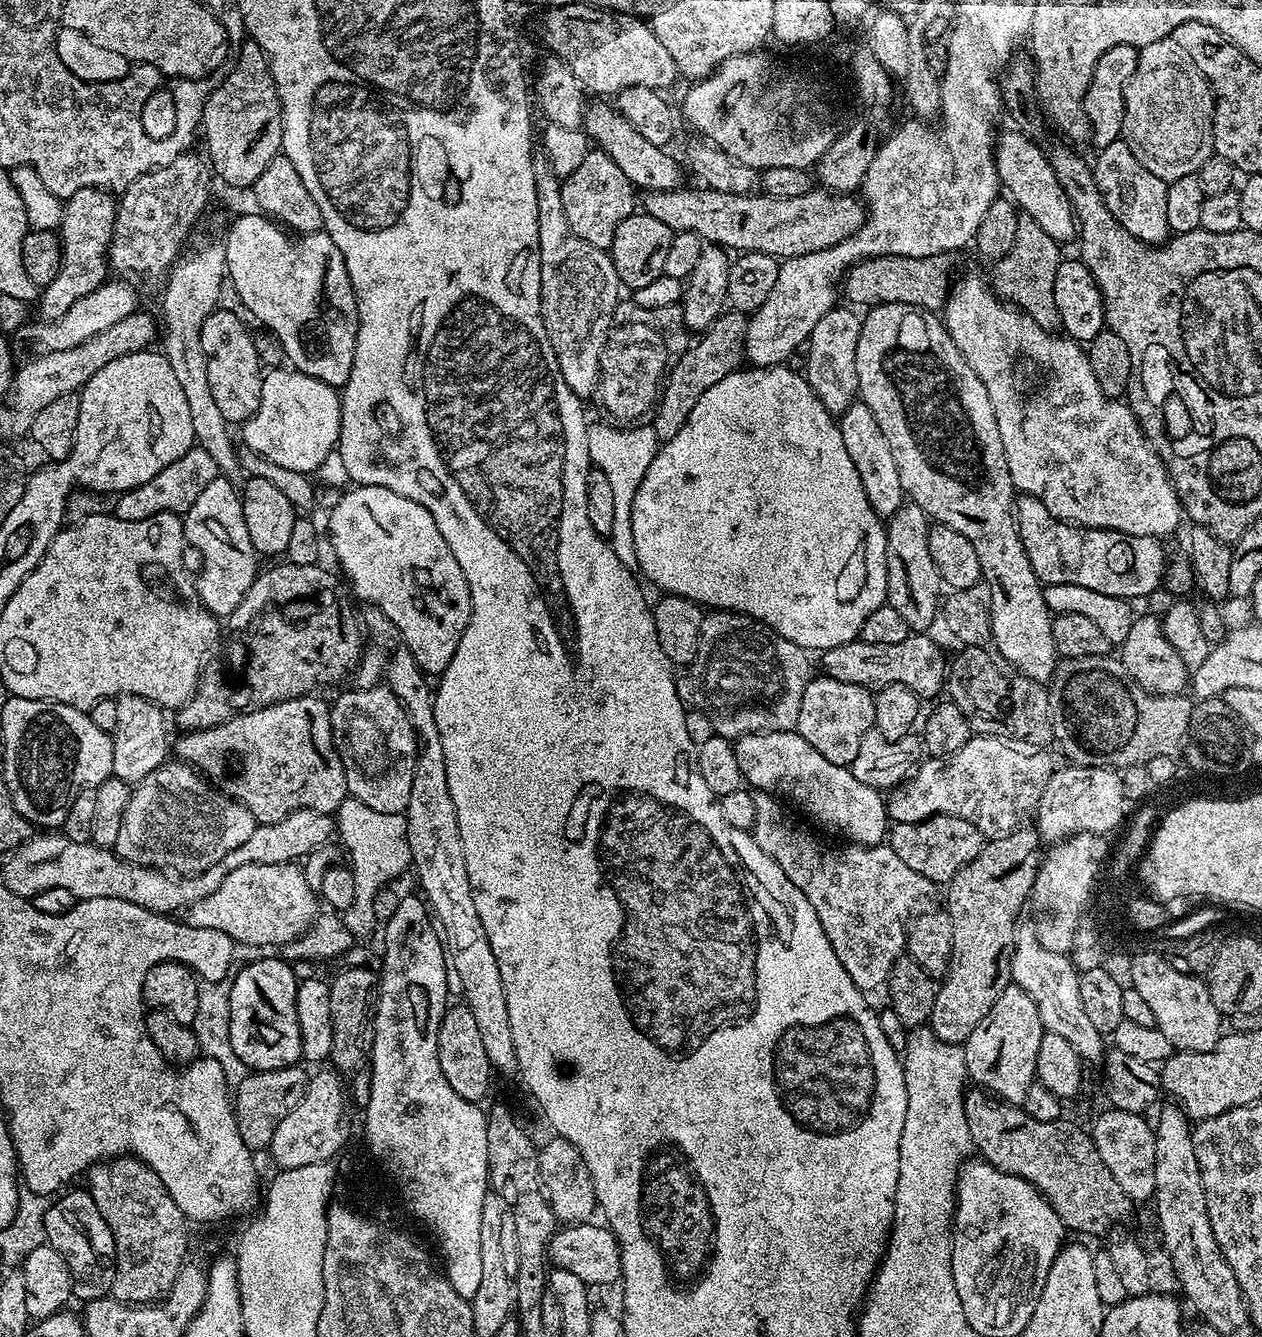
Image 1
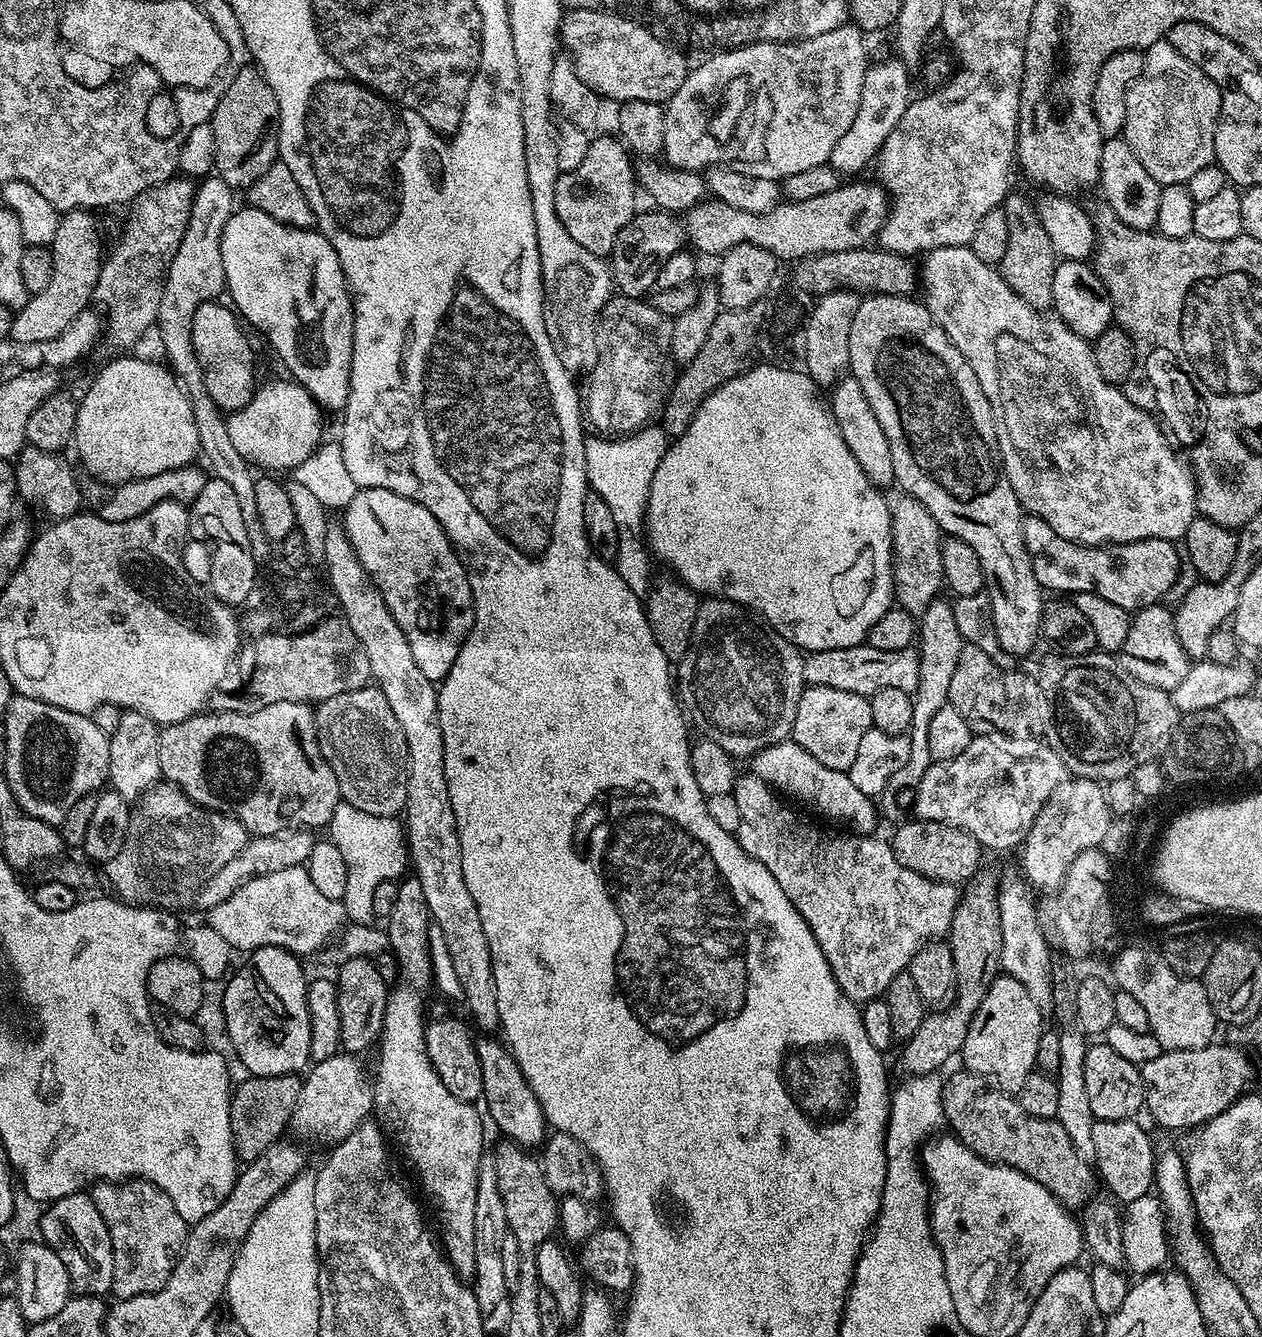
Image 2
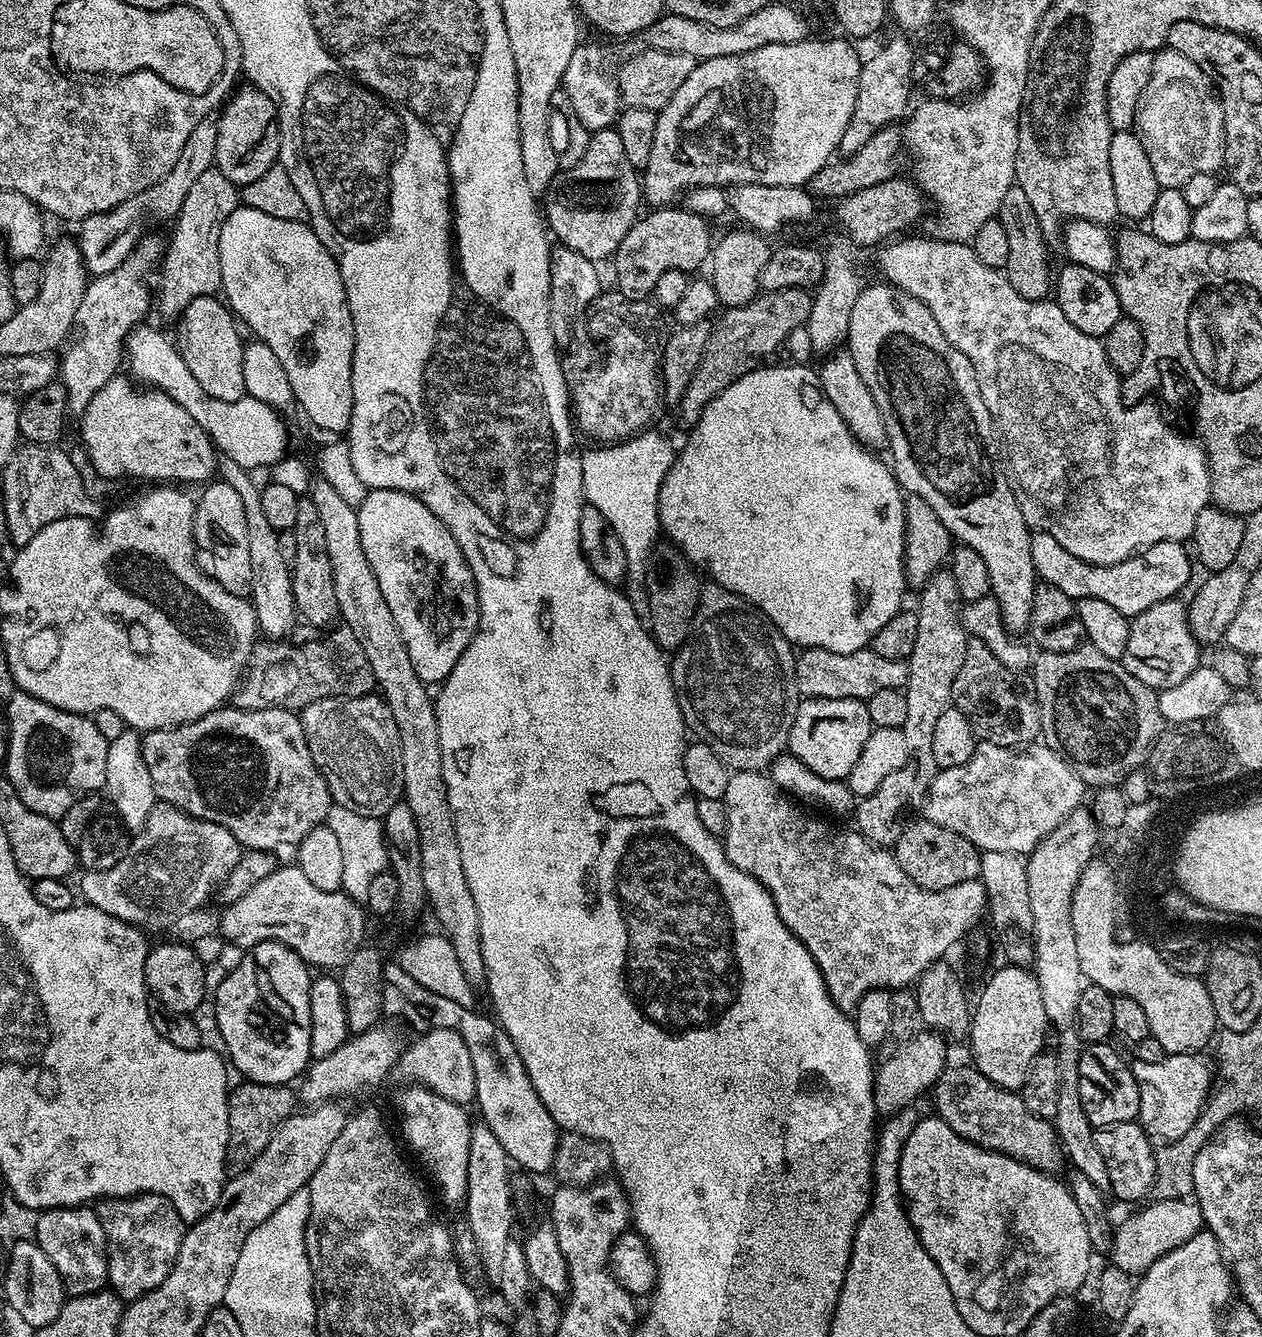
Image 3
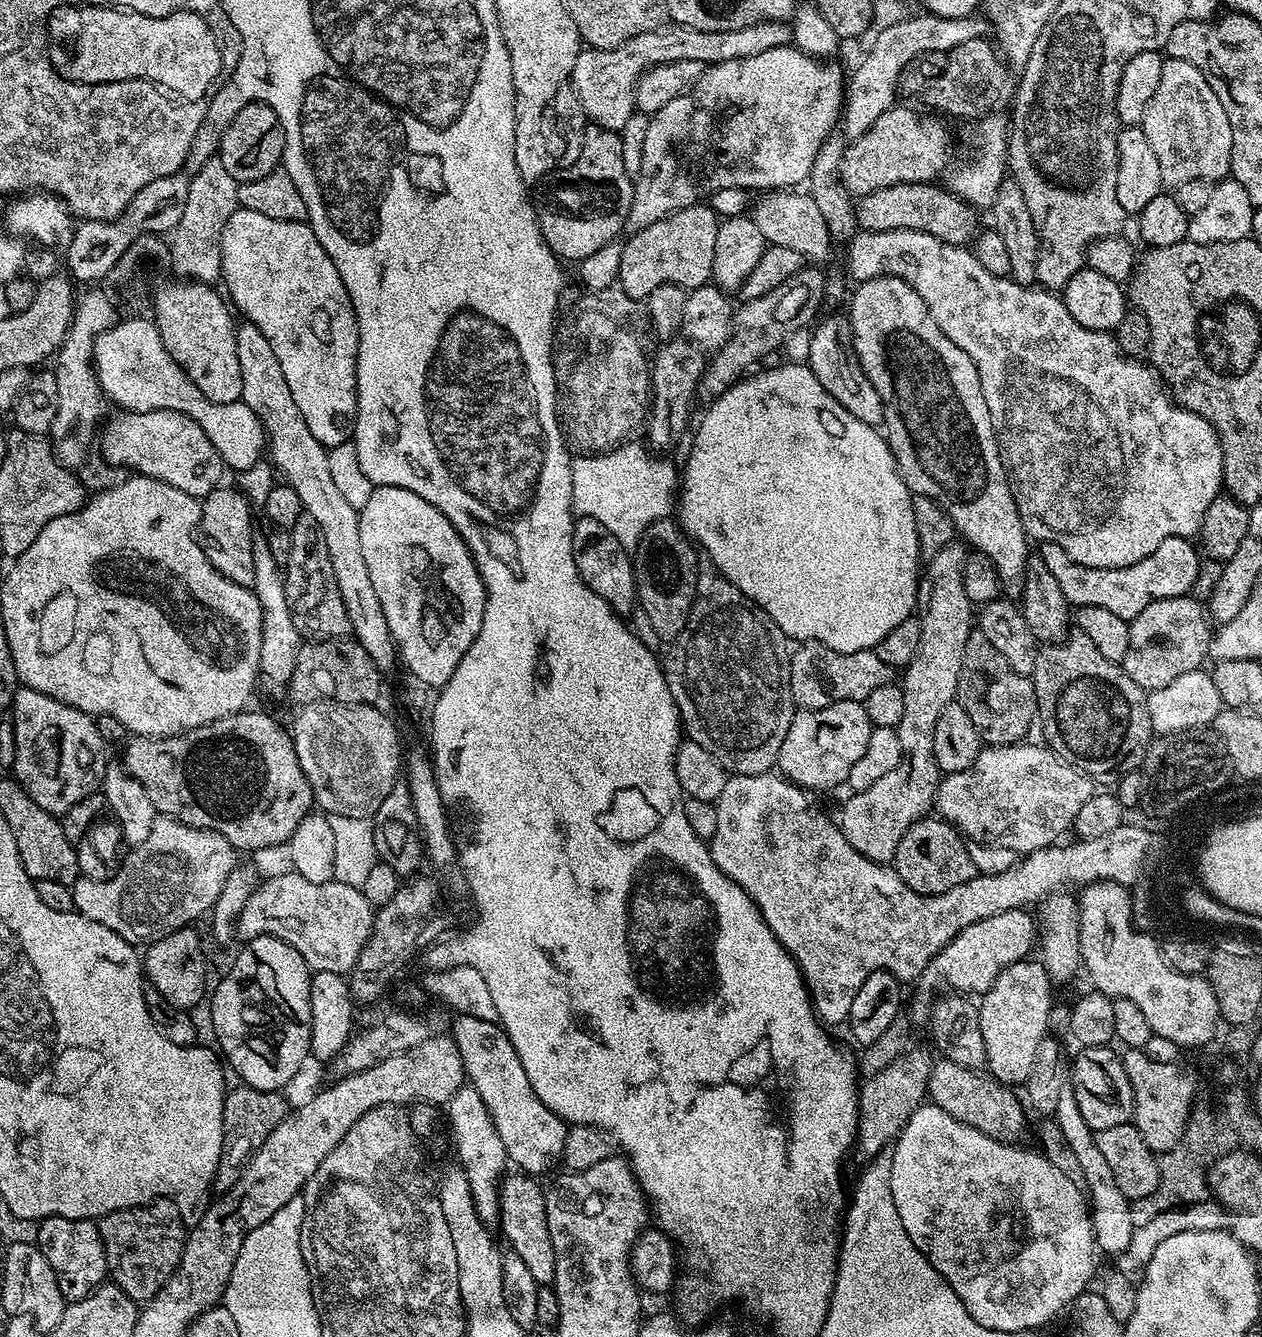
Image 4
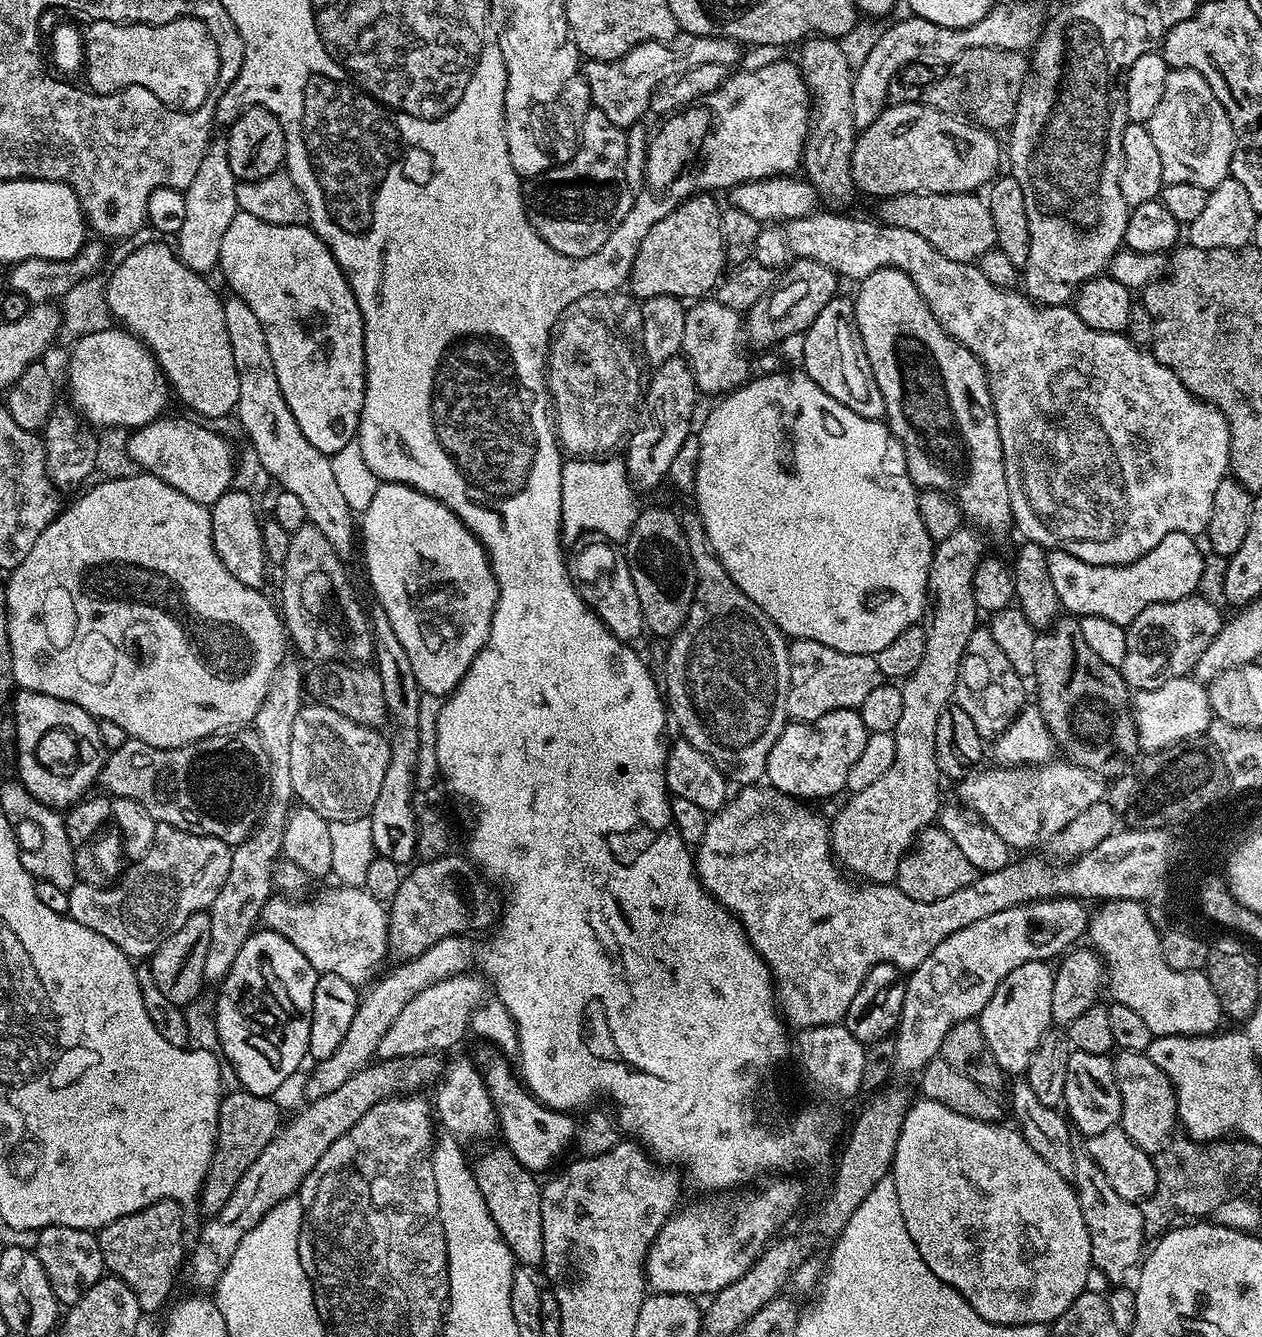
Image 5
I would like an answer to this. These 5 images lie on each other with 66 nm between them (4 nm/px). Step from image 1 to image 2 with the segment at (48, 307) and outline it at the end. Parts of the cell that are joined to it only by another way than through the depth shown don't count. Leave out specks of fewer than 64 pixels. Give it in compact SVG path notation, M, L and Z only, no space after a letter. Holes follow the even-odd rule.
M77 210L65 212L57 222L57 232L50 245L52 249L52 261L54 270L50 274L50 283L46 290L35 293L26 302L26 306L19 309L12 317L11 339L20 346L31 346L38 342L46 342L50 339L58 339L63 332L93 303L92 295L96 289L96 283L100 277L102 252L100 256L100 232L96 229L96 220L91 211Z

